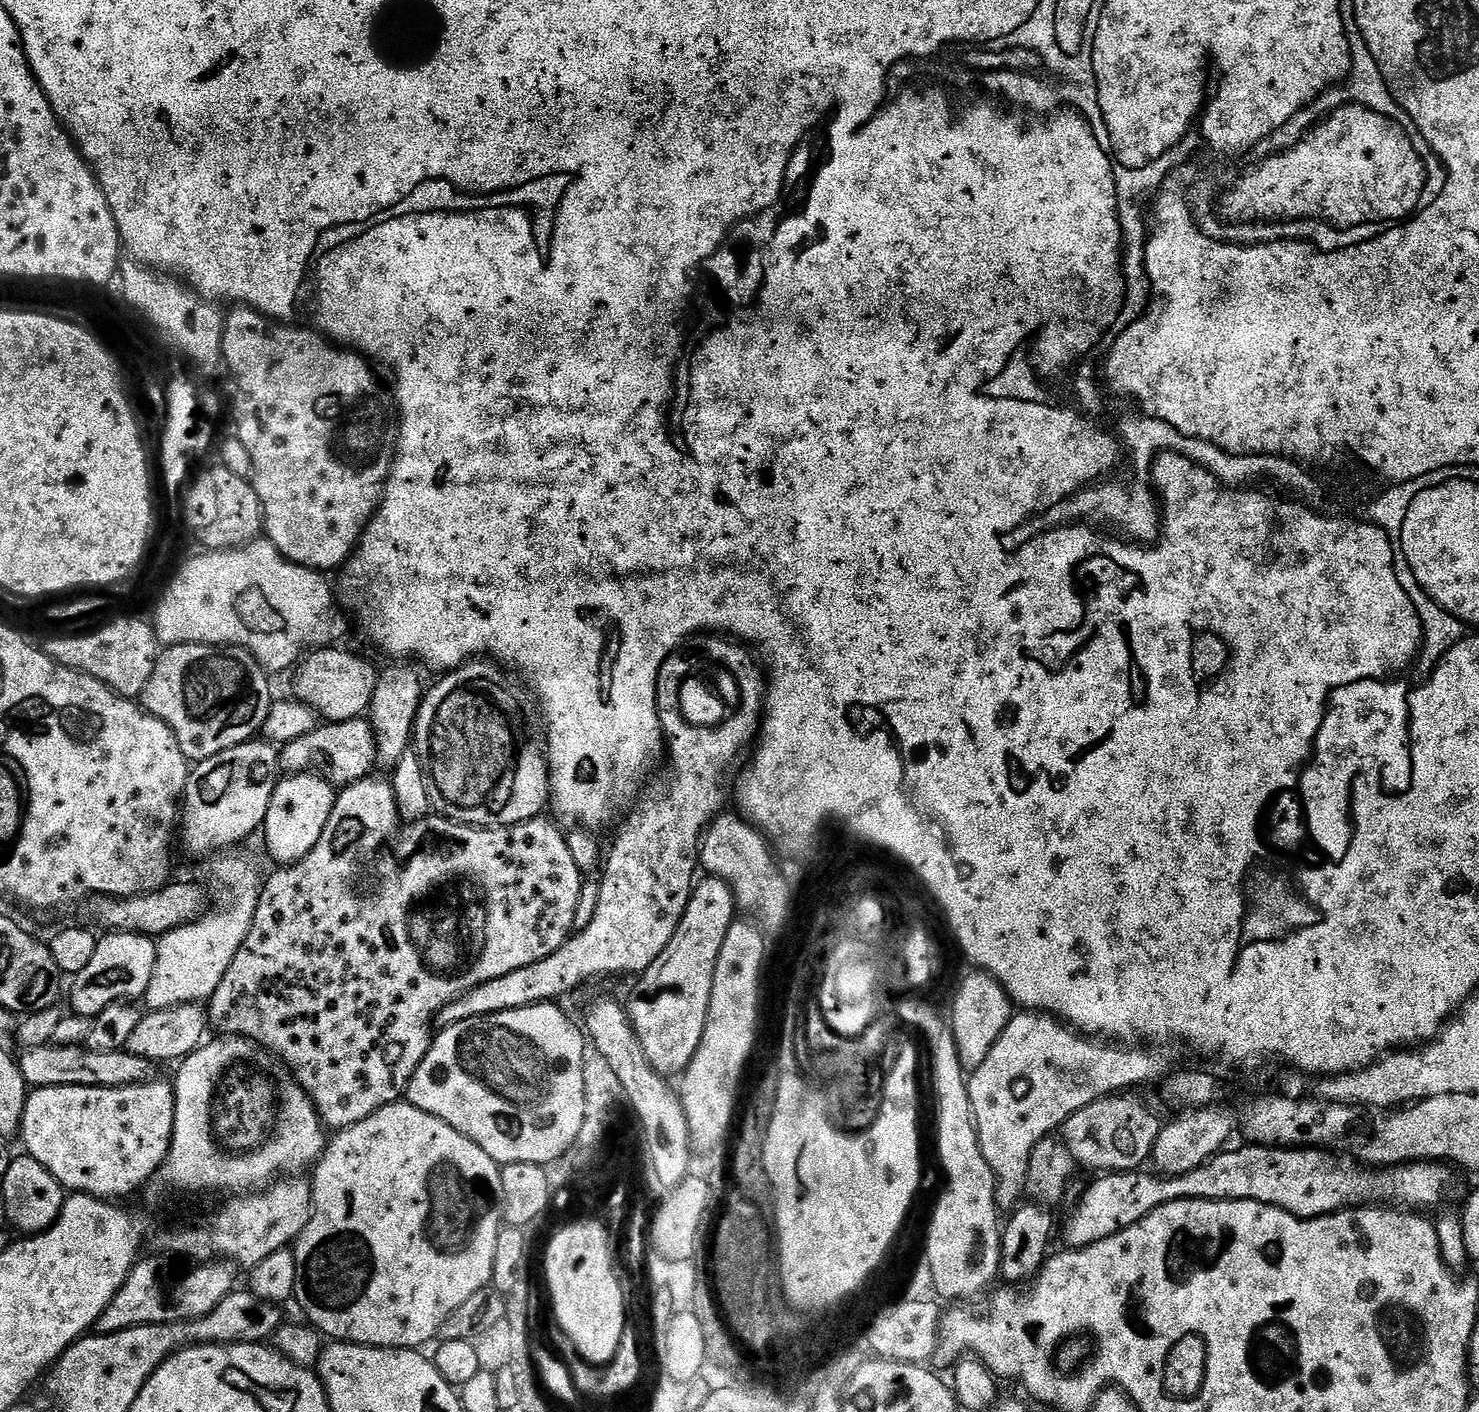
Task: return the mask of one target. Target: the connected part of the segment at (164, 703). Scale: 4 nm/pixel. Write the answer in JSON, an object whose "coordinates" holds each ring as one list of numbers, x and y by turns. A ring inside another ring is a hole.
{"coordinates":[[173,644,157,655,150,680,146,682,138,700,145,712,170,726,186,759,199,762,214,758,214,754,227,748,245,744,263,729,274,699,268,680,269,673,250,655,247,648,223,648,218,644]]}

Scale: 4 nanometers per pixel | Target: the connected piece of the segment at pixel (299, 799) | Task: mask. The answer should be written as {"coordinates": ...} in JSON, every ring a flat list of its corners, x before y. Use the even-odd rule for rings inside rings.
{"coordinates":[[311,771,288,774,277,783,262,825,264,844,280,866,294,864,308,854,326,830,338,792,323,776]]}

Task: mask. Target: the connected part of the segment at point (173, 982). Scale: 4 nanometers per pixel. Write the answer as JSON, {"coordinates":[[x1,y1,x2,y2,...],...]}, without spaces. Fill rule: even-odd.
{"coordinates":[[220,854,212,858,217,860,207,861,208,876,216,891,216,905,213,908,211,905,196,920,165,932,156,940,156,961,142,997,149,1009,207,1001,214,990,218,990,230,962,234,962,260,901,262,876,256,873,250,861,228,855,232,854]]}

